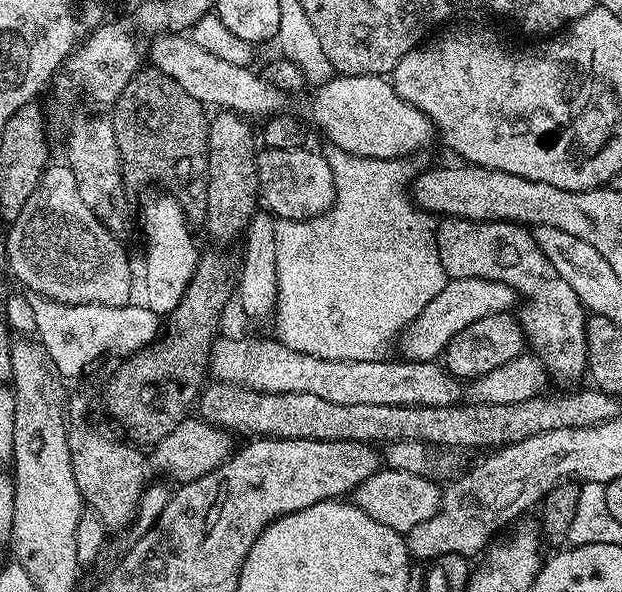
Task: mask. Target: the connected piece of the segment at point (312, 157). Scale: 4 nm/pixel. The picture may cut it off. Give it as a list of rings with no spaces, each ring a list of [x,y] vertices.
[[[297,146],[257,151],[260,202],[275,219],[302,222],[322,214],[334,202],[334,177],[326,154],[306,149]]]

